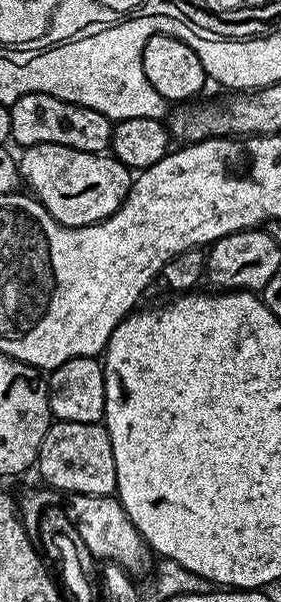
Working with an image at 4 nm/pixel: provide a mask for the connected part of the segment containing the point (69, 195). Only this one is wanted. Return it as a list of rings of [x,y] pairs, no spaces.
[[[61,144],[26,147],[17,161],[26,189],[63,226],[88,226],[105,220],[126,200],[133,181],[132,171],[110,153],[90,154]]]

